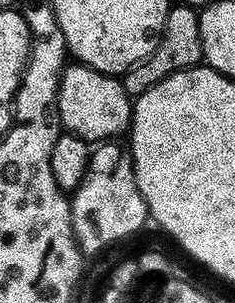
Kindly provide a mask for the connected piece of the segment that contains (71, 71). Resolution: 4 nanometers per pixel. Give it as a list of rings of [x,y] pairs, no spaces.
[[[69,64],[61,72],[61,83],[57,89],[57,114],[68,133],[79,136],[84,142],[100,144],[120,139],[128,131],[133,120],[133,102],[131,95],[123,88],[120,77],[104,74],[90,66]]]

